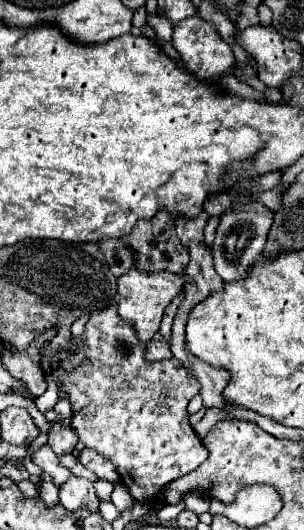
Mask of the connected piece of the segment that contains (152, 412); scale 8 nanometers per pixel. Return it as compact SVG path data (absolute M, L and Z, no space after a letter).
M116 306L90 314L84 330L84 340L86 356L92 360L92 370L86 372L80 364L70 374L62 372L58 368L58 362L62 358L68 358L70 352L60 352L52 360L54 372L50 376L56 380L60 392L66 392L70 396L72 428L78 432L80 440L86 444L86 448L98 450L104 458L108 458L116 466L120 480L128 488L132 498L144 504L158 496L172 480L196 470L208 458L208 450L204 448L198 434L192 430L186 410L188 402L198 394L200 384L194 376L188 376L186 368L176 358L162 362L144 360L146 344L136 338L130 322L118 316Z

